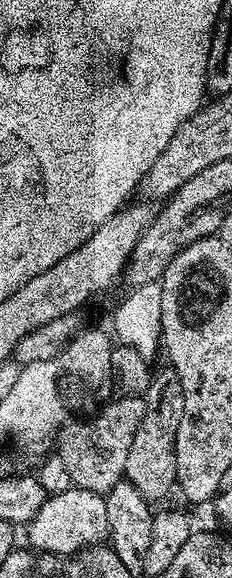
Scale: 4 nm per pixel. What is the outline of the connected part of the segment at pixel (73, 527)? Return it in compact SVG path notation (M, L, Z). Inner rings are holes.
M72 486L66 489L66 492L61 492L58 496L50 495L35 514L35 518L29 521L27 531L30 549L53 552L56 556L71 556L82 548L100 545L108 537L104 495Z

